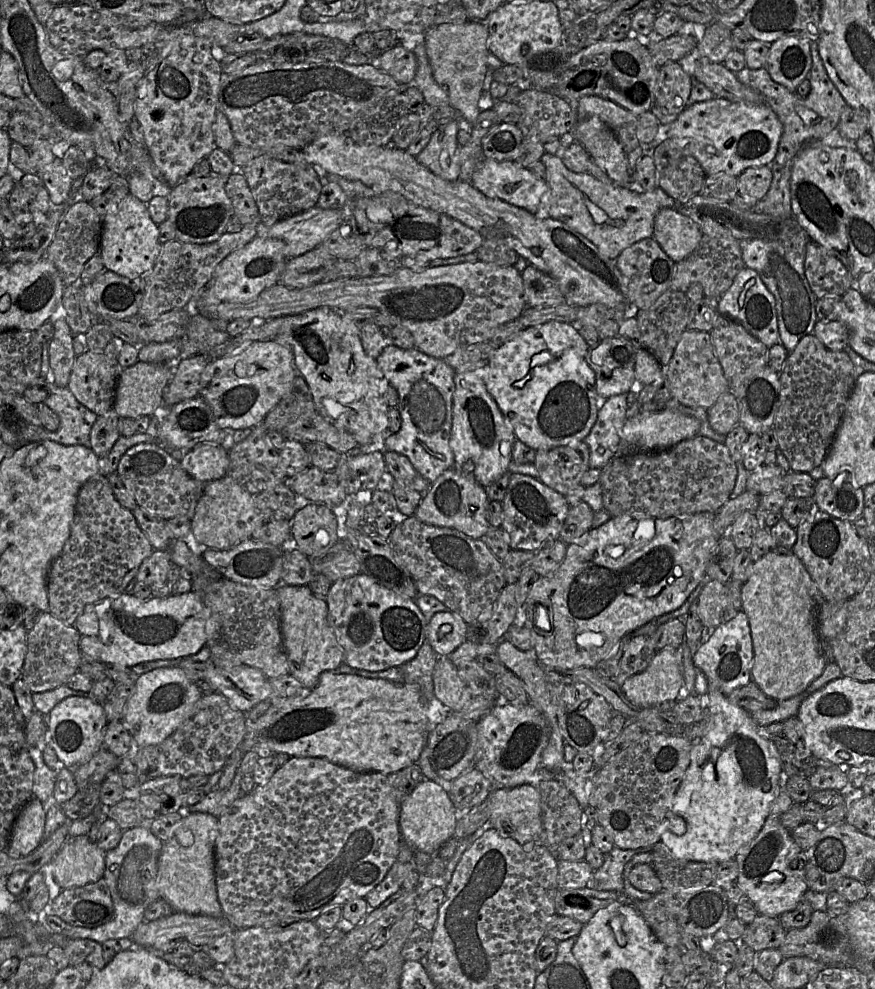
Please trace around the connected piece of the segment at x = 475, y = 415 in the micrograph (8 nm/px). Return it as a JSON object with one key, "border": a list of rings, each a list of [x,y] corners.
{"border":[[[475,370],[457,373],[454,378],[453,421],[450,446],[454,454],[454,468],[462,471],[467,461],[474,463],[472,475],[483,487],[498,480],[508,471],[516,441],[494,398],[488,392],[480,372]]]}

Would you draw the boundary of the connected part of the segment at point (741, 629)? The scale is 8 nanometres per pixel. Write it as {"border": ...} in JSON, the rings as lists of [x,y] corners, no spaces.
{"border":[[[743,611],[716,627],[709,640],[701,643],[693,655],[695,667],[705,674],[710,686],[715,686],[725,697],[752,682],[753,660],[751,629],[748,617]]]}

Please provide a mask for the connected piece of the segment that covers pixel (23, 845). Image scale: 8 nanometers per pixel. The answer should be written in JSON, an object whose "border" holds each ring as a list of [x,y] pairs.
{"border":[[[31,798],[19,811],[11,830],[7,853],[13,858],[25,857],[43,842],[46,814],[43,803]]]}

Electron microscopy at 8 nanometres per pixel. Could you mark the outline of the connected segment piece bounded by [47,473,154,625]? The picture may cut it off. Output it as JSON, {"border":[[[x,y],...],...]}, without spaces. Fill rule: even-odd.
{"border":[[[100,473],[91,477],[78,492],[70,536],[50,568],[47,585],[49,612],[66,625],[74,625],[87,605],[108,596],[124,593],[126,586],[135,578],[142,562],[152,554],[153,550],[132,512],[124,508],[114,496],[107,478]]]}

